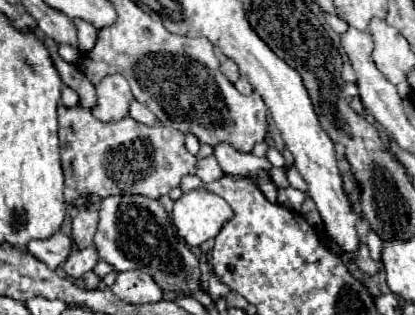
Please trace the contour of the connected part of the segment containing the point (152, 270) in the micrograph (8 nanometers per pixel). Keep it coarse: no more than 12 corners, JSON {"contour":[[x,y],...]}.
{"contour":[[156,199],[100,203],[94,247],[116,271],[190,295],[200,267]]}

